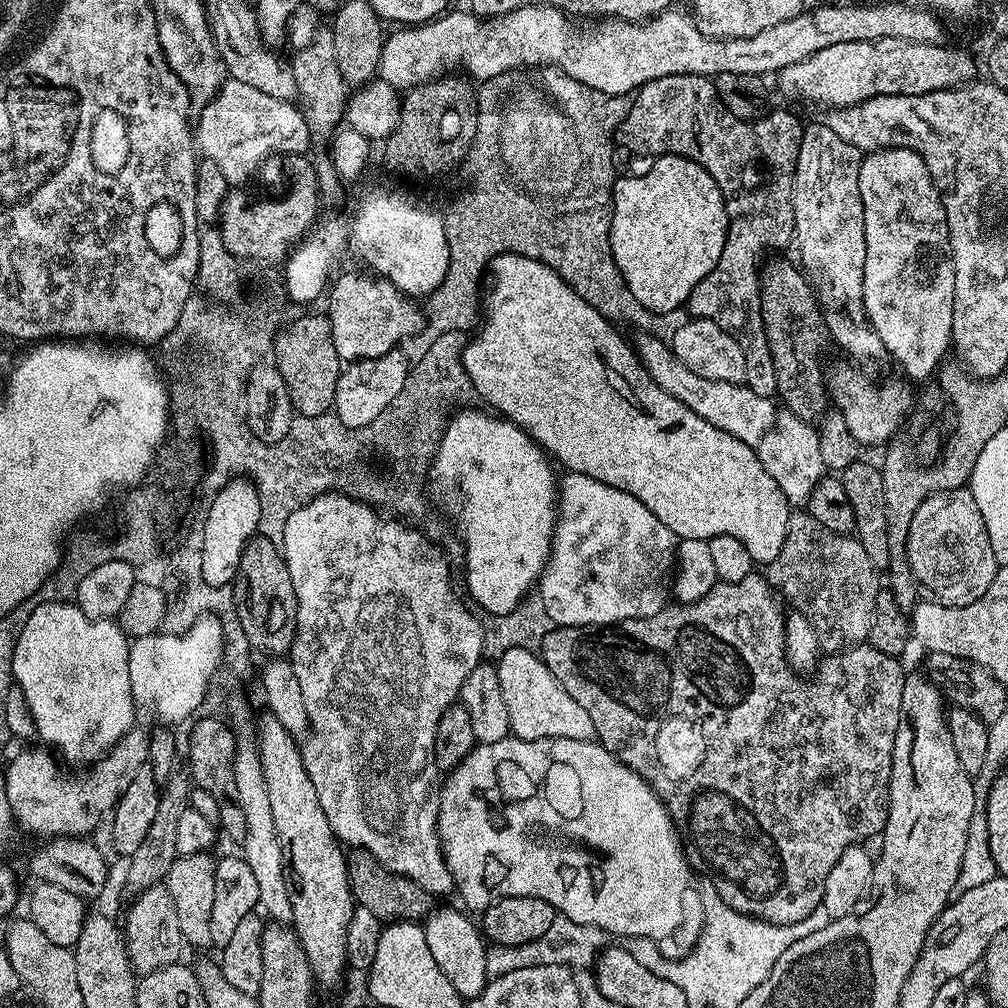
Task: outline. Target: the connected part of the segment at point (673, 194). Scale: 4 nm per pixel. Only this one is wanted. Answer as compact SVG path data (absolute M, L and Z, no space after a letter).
M669 154L667 156L657 156L649 164L652 165L641 176L628 174L623 177L625 180L620 178L615 181L614 222L610 226L608 237L610 238L612 257L626 282L626 286L630 286L630 294L634 294L634 298L638 298L638 302L642 302L642 306L646 306L646 310L661 314L672 314L677 311L675 308L683 309L687 305L694 286L698 286L698 282L702 282L702 278L706 278L706 274L710 274L710 270L714 270L718 258L722 258L722 246L728 237L728 206L724 196L720 193L719 184L714 182L714 178L710 178L710 174L705 168L698 166L698 162L687 160L684 156Z

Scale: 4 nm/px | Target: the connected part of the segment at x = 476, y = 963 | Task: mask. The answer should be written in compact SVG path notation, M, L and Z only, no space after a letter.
M433 907L423 921L426 946L430 946L430 954L434 954L434 962L438 962L438 970L450 978L450 986L458 990L462 998L476 997L486 987L490 977L486 968L487 947L481 929L463 916L465 913L459 907Z

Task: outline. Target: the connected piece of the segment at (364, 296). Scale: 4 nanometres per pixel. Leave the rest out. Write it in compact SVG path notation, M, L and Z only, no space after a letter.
M344 272L338 276L331 281L326 292L326 315L334 334L334 350L338 350L341 361L378 358L403 345L405 340L424 328L426 316L421 305L419 308L415 299L399 292L388 280L371 275L359 276L356 272Z

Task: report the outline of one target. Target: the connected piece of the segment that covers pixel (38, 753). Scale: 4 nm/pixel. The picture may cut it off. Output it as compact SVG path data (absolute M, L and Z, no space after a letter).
M133 727L109 750L103 760L91 765L85 771L88 773L80 777L63 776L56 765L57 757L43 747L36 748L33 752L18 753L6 764L9 802L15 823L39 838L84 838L92 834L88 832L94 831L99 826L100 819L115 809L126 786L134 782L134 774L138 774L138 770L147 765L149 735L149 729Z

